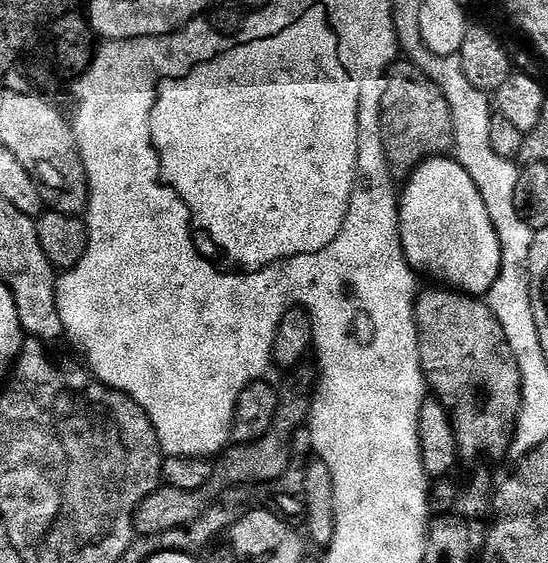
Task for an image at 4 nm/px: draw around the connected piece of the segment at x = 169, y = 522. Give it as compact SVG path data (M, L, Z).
M304 370L296 371L282 385L278 385L279 405L277 414L273 418L273 426L260 440L255 440L251 444L235 444L228 447L226 451L218 457L213 474L201 490L177 490L161 486L153 494L145 498L145 502L139 504L135 511L135 530L140 537L159 536L162 532L184 528L186 524L191 524L197 518L205 515L211 505L227 491L228 488L238 488L240 486L262 486L281 478L285 470L290 466L293 459L291 453L291 439L295 436L295 431L299 427L308 423L311 414L311 402L313 399L313 389L317 380Z

